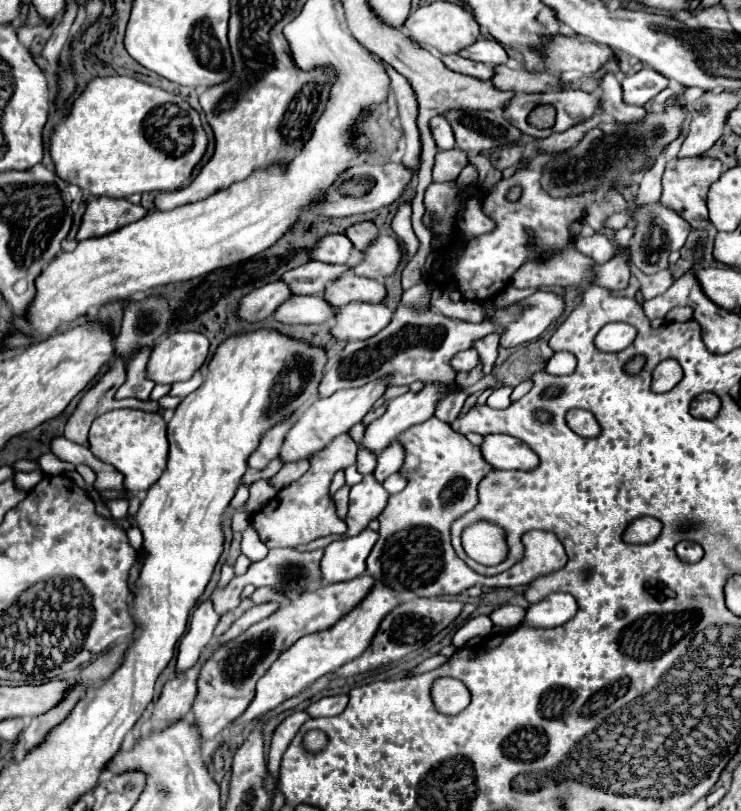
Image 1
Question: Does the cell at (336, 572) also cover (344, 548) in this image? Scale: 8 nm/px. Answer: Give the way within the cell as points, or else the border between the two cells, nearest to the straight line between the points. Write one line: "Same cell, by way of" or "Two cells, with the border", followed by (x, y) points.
Same cell, by way of (343, 559)

